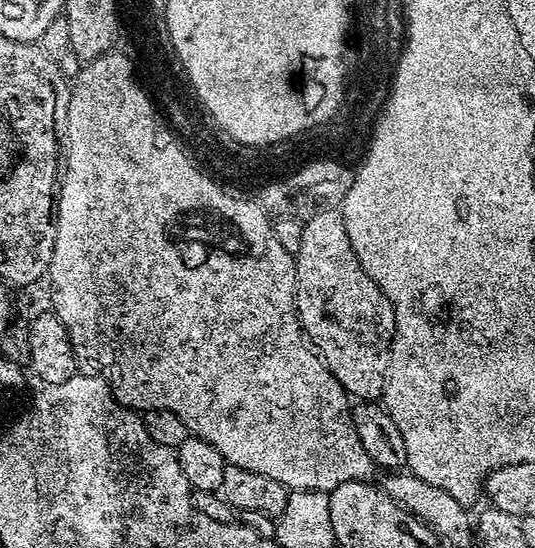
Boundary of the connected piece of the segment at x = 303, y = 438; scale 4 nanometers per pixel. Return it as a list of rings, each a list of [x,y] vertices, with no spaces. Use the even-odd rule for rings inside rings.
[[[103,58],[103,61],[100,61],[100,62],[97,62],[97,63],[96,63],[96,64],[94,64],[94,66],[91,66],[91,69],[89,69],[89,70],[87,70],[87,73],[86,73],[86,74],[83,74],[83,77],[80,77],[80,76],[78,76],[78,75],[76,75],[76,74],[75,74],[75,75],[74,75],[74,78],[73,78],[73,85],[72,85],[72,86],[71,86],[71,95],[70,95],[70,96],[69,96],[69,112],[68,112],[68,113],[67,113],[67,124],[66,124],[66,127],[65,127],[65,169],[64,169],[64,170],[63,170],[63,171],[62,171],[62,174],[61,174],[61,181],[60,181],[60,183],[59,183],[59,192],[58,192],[58,195],[59,195],[59,204],[58,204],[58,207],[57,207],[57,209],[56,209],[56,211],[55,211],[55,223],[56,223],[56,224],[57,224],[57,240],[56,240],[56,241],[55,241],[55,243],[54,243],[54,244],[53,244],[53,260],[52,260],[52,261],[51,261],[51,268],[50,268],[50,271],[49,271],[49,283],[50,283],[50,282],[51,282],[51,302],[52,302],[52,304],[53,304],[53,305],[55,305],[55,306],[52,306],[52,307],[53,307],[53,312],[54,312],[54,314],[55,314],[55,315],[57,315],[57,317],[58,317],[58,318],[59,318],[59,319],[60,319],[60,320],[61,320],[61,324],[65,324],[65,328],[66,328],[66,329],[67,329],[67,331],[68,331],[68,332],[69,332],[69,336],[70,336],[70,337],[71,337],[71,343],[72,343],[72,344],[73,344],[73,352],[74,352],[74,353],[75,353],[75,364],[76,364],[76,367],[77,367],[77,370],[78,370],[78,373],[81,373],[81,374],[98,374],[98,375],[102,375],[102,377],[104,377],[104,378],[106,378],[106,380],[107,380],[107,383],[109,383],[109,385],[110,385],[110,386],[111,386],[111,391],[112,391],[112,392],[113,392],[113,396],[114,396],[114,397],[115,397],[115,399],[117,399],[117,400],[118,400],[118,401],[119,401],[119,403],[120,403],[120,404],[121,404],[121,405],[122,405],[122,406],[127,406],[127,407],[129,407],[129,408],[130,408],[130,410],[134,410],[134,411],[136,411],[136,412],[142,412],[142,411],[144,411],[144,410],[156,410],[156,409],[157,409],[157,408],[165,408],[165,409],[166,409],[166,410],[168,410],[168,411],[169,411],[169,412],[177,412],[177,416],[181,416],[181,420],[185,420],[185,424],[186,424],[186,425],[187,425],[187,429],[188,429],[188,431],[190,431],[190,433],[191,433],[191,434],[192,434],[192,435],[194,435],[194,437],[197,437],[197,438],[200,438],[200,439],[201,439],[201,440],[205,440],[205,441],[206,441],[206,442],[208,442],[208,443],[209,443],[209,444],[213,444],[213,448],[217,448],[217,452],[221,452],[221,456],[222,456],[222,457],[223,457],[223,460],[224,460],[224,462],[226,462],[226,463],[227,463],[227,465],[228,465],[228,466],[236,466],[236,467],[237,467],[237,468],[245,468],[245,469],[246,469],[246,470],[248,470],[248,471],[249,471],[249,472],[261,472],[261,476],[269,476],[269,477],[271,477],[271,479],[273,479],[273,480],[277,480],[277,484],[281,484],[281,485],[282,485],[282,486],[285,486],[285,487],[287,487],[287,489],[288,489],[288,491],[292,491],[292,490],[325,490],[325,491],[328,491],[328,492],[330,492],[330,491],[331,491],[331,490],[332,490],[332,489],[333,489],[333,488],[337,488],[337,484],[345,484],[345,483],[346,483],[346,482],[362,482],[362,481],[364,481],[364,480],[371,480],[371,479],[374,479],[374,478],[375,478],[375,477],[376,477],[376,476],[375,476],[375,475],[374,475],[374,474],[375,474],[375,473],[377,473],[377,467],[376,467],[376,464],[375,464],[375,462],[374,462],[374,461],[373,461],[373,460],[369,460],[369,452],[365,452],[365,448],[361,448],[361,440],[357,440],[357,428],[353,428],[353,416],[352,416],[352,415],[351,415],[351,412],[352,412],[352,409],[353,409],[353,406],[352,406],[352,403],[350,403],[350,404],[349,404],[349,403],[347,403],[347,394],[348,394],[348,391],[347,391],[347,390],[346,390],[346,389],[345,389],[345,386],[344,386],[344,383],[342,383],[342,382],[338,382],[338,381],[337,381],[337,380],[336,380],[336,379],[335,379],[335,377],[333,377],[333,375],[332,375],[332,374],[331,374],[331,373],[330,373],[330,372],[329,372],[329,368],[328,368],[328,367],[327,367],[327,366],[326,366],[326,365],[325,365],[325,364],[324,364],[324,363],[323,363],[323,359],[322,359],[322,358],[320,358],[320,357],[319,357],[319,355],[318,355],[318,353],[317,353],[317,351],[316,351],[316,349],[315,349],[315,347],[314,347],[314,346],[312,346],[312,345],[311,345],[311,343],[310,343],[310,342],[308,342],[308,340],[307,340],[307,336],[306,336],[306,334],[304,334],[304,332],[303,332],[303,325],[302,325],[302,324],[300,324],[300,322],[299,322],[299,314],[298,314],[298,313],[297,313],[297,311],[295,311],[295,260],[294,260],[294,257],[293,257],[293,254],[292,254],[292,251],[291,251],[291,250],[290,250],[290,249],[288,249],[288,247],[287,247],[287,246],[286,246],[286,245],[284,245],[284,246],[282,246],[282,247],[281,247],[281,249],[279,249],[279,252],[265,252],[265,254],[263,254],[263,256],[261,256],[261,258],[243,258],[243,260],[237,260],[237,258],[231,258],[231,256],[225,256],[225,254],[211,254],[211,256],[203,256],[203,248],[195,248],[195,246],[193,246],[193,244],[181,244],[181,242],[195,242],[195,240],[191,240],[191,232],[189,232],[189,230],[187,230],[187,232],[185,232],[185,230],[183,230],[183,228],[195,228],[195,222],[205,222],[205,220],[203,220],[203,216],[197,216],[197,214],[195,214],[195,212],[217,212],[217,214],[213,214],[213,216],[209,216],[209,218],[221,218],[221,222],[223,222],[223,216],[227,216],[227,218],[229,218],[229,214],[231,214],[231,216],[233,216],[233,214],[235,214],[235,220],[237,220],[237,218],[239,218],[239,208],[237,208],[237,204],[235,204],[235,212],[233,212],[233,201],[232,201],[232,200],[231,200],[231,198],[230,198],[230,197],[228,197],[228,196],[227,196],[227,194],[225,194],[225,193],[220,193],[220,190],[218,190],[218,189],[216,189],[216,187],[215,187],[215,186],[214,186],[214,185],[211,185],[211,182],[208,182],[208,181],[207,181],[207,178],[203,178],[203,175],[202,175],[202,174],[199,174],[199,173],[196,173],[196,170],[194,170],[194,169],[192,169],[192,166],[191,166],[191,164],[190,164],[190,162],[187,162],[187,158],[185,158],[185,157],[183,157],[183,154],[181,154],[181,153],[180,153],[180,152],[179,152],[179,148],[178,148],[178,147],[177,147],[177,146],[175,146],[175,142],[173,142],[173,141],[172,141],[172,139],[171,139],[171,136],[170,136],[170,135],[169,135],[169,134],[167,134],[167,130],[165,130],[165,129],[164,129],[164,127],[163,127],[163,126],[162,126],[162,125],[160,125],[160,120],[159,120],[159,118],[156,118],[156,114],[154,114],[154,113],[152,113],[152,110],[151,110],[151,106],[148,106],[148,103],[147,103],[147,100],[146,100],[146,99],[145,99],[145,98],[144,98],[144,96],[143,96],[143,94],[141,94],[141,93],[140,93],[140,91],[139,91],[139,89],[136,89],[136,84],[135,84],[135,82],[132,82],[132,81],[131,81],[131,78],[130,78],[130,77],[131,77],[131,70],[129,70],[129,69],[128,69],[128,67],[127,67],[127,64],[126,64],[126,62],[122,62],[122,60],[120,60],[120,59],[113,59],[113,58],[111,58],[111,59],[108,59],[108,58]]]

